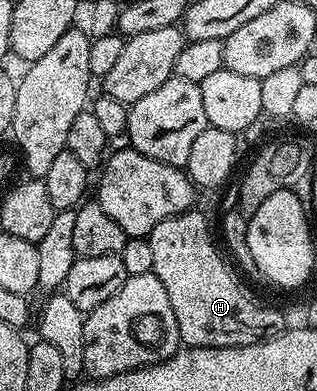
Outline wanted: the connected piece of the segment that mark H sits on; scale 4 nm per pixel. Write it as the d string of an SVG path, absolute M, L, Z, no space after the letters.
M193 208L162 220L147 237L153 257L151 273L162 280L162 288L170 296L181 343L185 347L230 348L258 344L281 333L284 330L281 311L259 302L232 275L233 267L226 261L218 242L216 247L212 230L198 210Z

